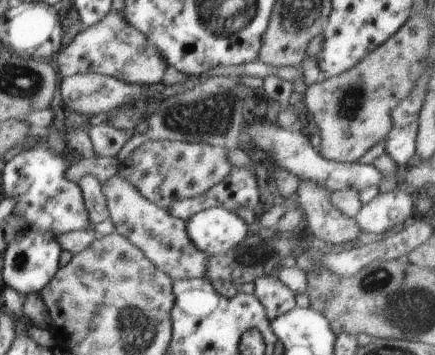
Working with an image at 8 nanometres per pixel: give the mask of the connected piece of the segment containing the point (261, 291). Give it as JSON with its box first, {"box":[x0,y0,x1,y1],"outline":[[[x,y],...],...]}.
{"box":[254,275,295,323],"outline":[[[270,275],[257,278],[254,294],[263,304],[270,323],[295,307],[295,294],[281,280]]]}

